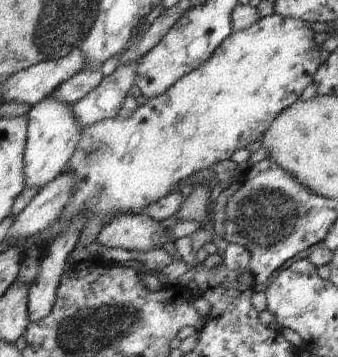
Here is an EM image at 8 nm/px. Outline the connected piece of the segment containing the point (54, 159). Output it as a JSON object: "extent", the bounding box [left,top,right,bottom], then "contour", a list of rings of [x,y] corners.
{"extent":[24,96,85,189],"contour":[[[48,96],[45,97],[42,101],[39,101],[36,105],[31,106],[30,111],[27,113],[27,144],[25,147],[25,156],[24,156],[24,173],[25,173],[25,186],[28,187],[38,187],[40,189],[41,187],[44,187],[50,180],[53,180],[55,177],[58,177],[63,172],[63,169],[68,163],[68,160],[71,159],[72,154],[74,153],[74,150],[76,149],[76,144],[78,143],[78,140],[80,139],[81,133],[85,130],[85,127],[83,126],[76,117],[76,114],[73,110],[73,104],[69,104],[65,101],[60,101],[58,98],[55,98],[54,96]]]}

